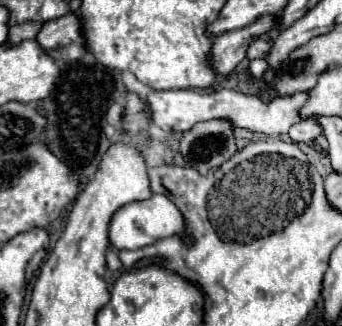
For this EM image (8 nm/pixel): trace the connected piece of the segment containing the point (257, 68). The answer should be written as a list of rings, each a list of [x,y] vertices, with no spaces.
[[[267,56],[257,58],[257,60],[251,60],[251,64],[249,64],[249,74],[251,74],[251,78],[255,78],[255,80],[261,78],[267,66],[269,66],[269,58],[267,58]]]

